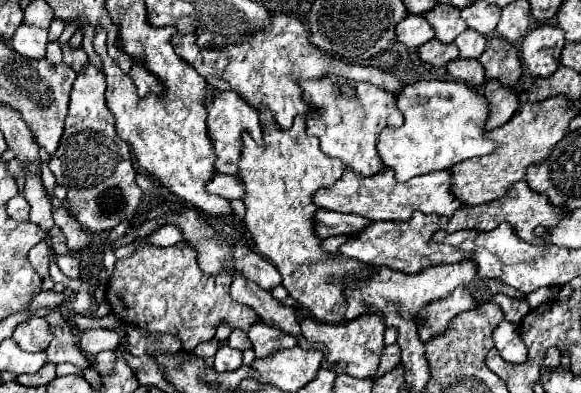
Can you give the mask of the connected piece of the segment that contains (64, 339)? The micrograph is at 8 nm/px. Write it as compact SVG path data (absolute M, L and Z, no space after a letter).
M51 311L51 313L47 313L45 319L47 319L49 329L53 333L51 343L45 349L47 361L49 363L73 363L73 365L81 367L81 371L87 369L89 361L79 351L79 347L77 347L77 343L73 339L73 333L71 333L71 327L63 319L63 315L59 311Z

